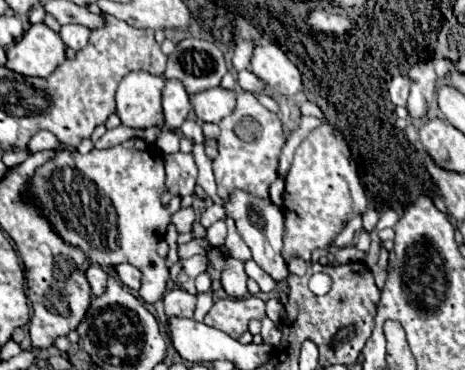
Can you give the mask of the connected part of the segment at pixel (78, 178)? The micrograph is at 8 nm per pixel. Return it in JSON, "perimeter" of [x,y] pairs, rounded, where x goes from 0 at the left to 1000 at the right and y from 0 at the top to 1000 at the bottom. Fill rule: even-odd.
{"perimeter":[[[305,373],[271,378],[232,405],[194,405],[189,416],[129,405],[120,411],[116,432],[86,449],[82,470],[73,470],[73,535],[90,546],[90,568],[99,568],[99,584],[108,600],[116,600],[116,622],[125,622],[125,632],[133,632],[133,643],[142,643],[142,654],[155,665],[176,670],[185,692],[215,719],[254,719],[267,708],[292,719],[305,735],[305,778],[297,795],[314,822],[331,822],[357,789],[361,724],[353,697],[340,692],[335,665],[353,643],[370,578],[387,568],[387,530],[370,530],[357,562],[344,551],[344,530],[357,514],[353,422]],[[138,519],[151,530],[151,541],[138,541]]]}

